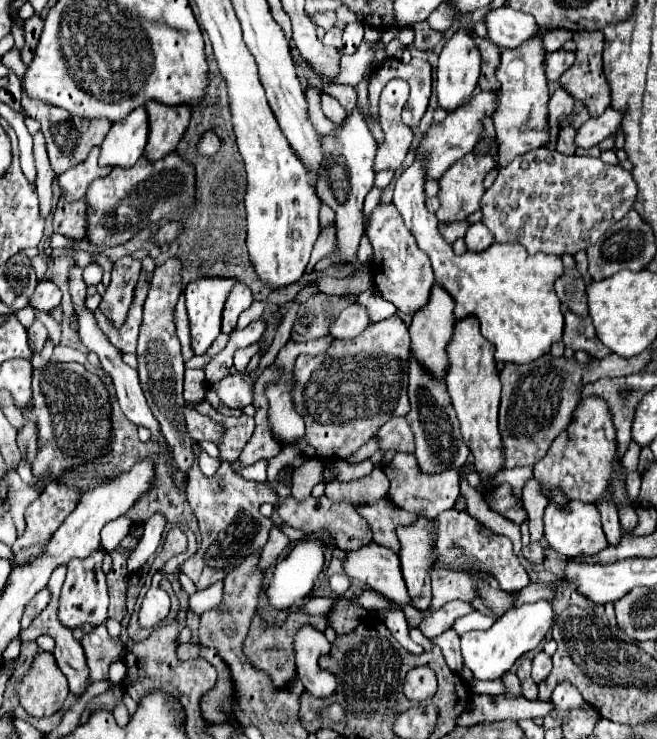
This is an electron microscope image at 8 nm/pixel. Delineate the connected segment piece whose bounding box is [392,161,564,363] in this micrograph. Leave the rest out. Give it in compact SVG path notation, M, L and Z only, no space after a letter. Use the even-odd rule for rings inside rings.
M414 161L414 165L398 177L392 203L402 213L418 247L428 253L436 283L456 301L456 321L476 317L482 335L496 347L496 361L530 363L546 355L550 345L562 339L564 329L564 315L554 293L554 279L564 271L560 257L546 253L530 255L526 247L518 243L494 243L478 253L466 251L464 255L456 255L438 231L440 221L424 209L424 183L424 165Z

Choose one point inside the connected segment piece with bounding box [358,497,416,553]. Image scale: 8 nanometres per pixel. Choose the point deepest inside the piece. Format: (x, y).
(383, 519)

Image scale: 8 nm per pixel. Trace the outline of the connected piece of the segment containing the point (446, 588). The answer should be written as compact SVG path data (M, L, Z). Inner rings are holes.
M430 567L432 579L432 603L434 607L442 607L450 601L472 601L474 599L474 579L470 575L456 573L452 569Z

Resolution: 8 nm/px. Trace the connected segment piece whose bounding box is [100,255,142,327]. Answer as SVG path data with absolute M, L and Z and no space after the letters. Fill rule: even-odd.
M130 255L118 259L112 267L112 283L102 295L100 311L114 327L122 327L126 321L128 309L134 299L134 287L138 283L142 263Z

